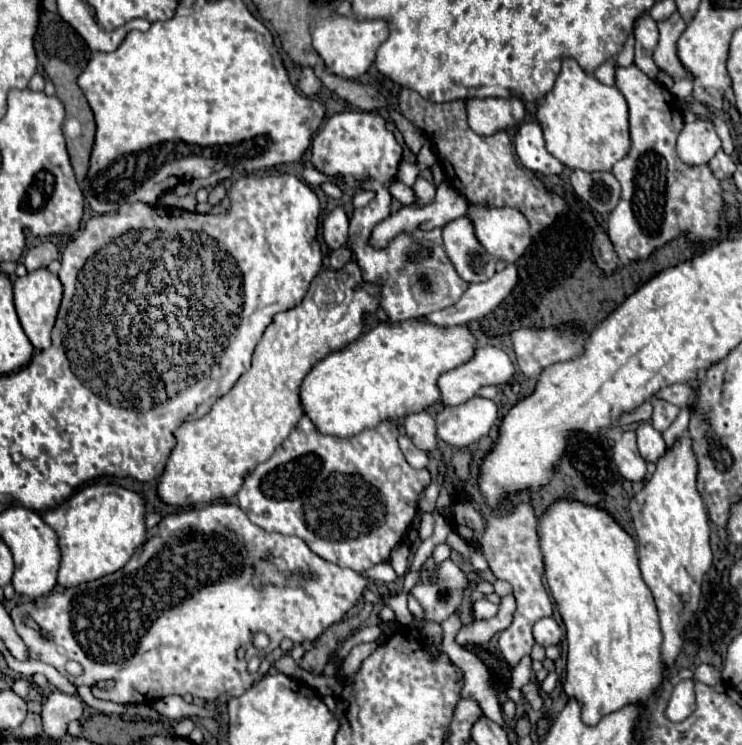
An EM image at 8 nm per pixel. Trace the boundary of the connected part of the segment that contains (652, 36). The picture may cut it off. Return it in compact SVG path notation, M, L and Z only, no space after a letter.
M643 14L639 18L639 22L635 24L635 64L649 78L653 78L653 82L671 90L673 88L673 78L653 62L653 50L657 48L657 40L659 40L657 22L649 14Z

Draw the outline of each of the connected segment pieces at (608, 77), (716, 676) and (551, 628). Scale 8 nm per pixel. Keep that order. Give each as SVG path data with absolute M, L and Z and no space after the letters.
M607 60L607 62L603 62L597 70L595 70L595 78L597 80L601 80L603 84L613 84L613 74L615 74L615 60Z
M699 664L695 668L695 672L693 672L693 678L697 682L705 682L705 684L717 684L717 682L721 682L721 674L713 666L709 666L709 664Z
M541 618L533 626L533 636L535 636L535 642L537 644L551 646L551 644L559 644L563 632L561 632L561 626L557 624L555 618Z

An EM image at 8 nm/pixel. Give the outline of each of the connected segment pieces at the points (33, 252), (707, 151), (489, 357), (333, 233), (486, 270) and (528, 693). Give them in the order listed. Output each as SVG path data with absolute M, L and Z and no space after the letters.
M45 240L45 242L41 242L41 244L37 244L37 246L27 250L27 254L23 258L23 264L25 264L27 272L33 272L37 268L47 266L49 262L53 262L57 258L59 258L57 246L53 242L49 242L49 240Z
M697 118L693 122L687 122L677 138L677 154L689 166L707 164L719 148L721 140L711 120Z
M481 346L475 350L475 356L467 362L467 364L461 364L445 374L441 374L439 378L439 388L441 388L441 402L447 404L447 406L455 406L455 404L461 404L461 402L467 402L469 398L473 398L473 394L481 388L481 386L501 386L501 384L507 384L511 378L513 378L513 372L515 372L515 366L511 362L511 358L507 356L505 350L497 348L497 346Z
M335 208L323 222L323 238L331 250L341 248L349 240L349 218L343 208Z
M461 216L443 228L443 242L449 260L465 282L481 282L483 278L493 276L495 256L481 248L467 216Z
M531 680L529 684L525 684L525 686L521 688L521 692L523 692L525 700L529 700L529 704L531 704L531 708L533 708L535 712L539 712L539 710L543 708L543 698L541 698L541 690L539 690L539 684L537 684L535 680Z

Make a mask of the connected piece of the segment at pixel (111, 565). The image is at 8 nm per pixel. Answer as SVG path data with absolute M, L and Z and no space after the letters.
M87 484L81 490L77 490L69 500L59 504L57 508L45 512L43 520L57 532L59 536L59 546L61 546L61 568L59 568L59 586L69 588L69 586L79 586L81 582L91 582L97 580L105 574L113 574L129 562L133 552L145 542L145 498L139 492L127 490L119 484Z

